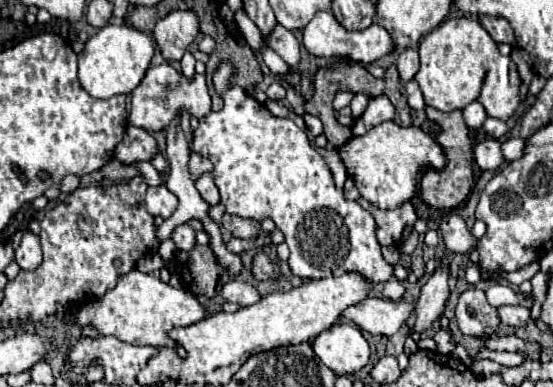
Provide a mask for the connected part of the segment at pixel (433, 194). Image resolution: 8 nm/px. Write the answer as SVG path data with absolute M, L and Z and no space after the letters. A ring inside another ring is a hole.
M426 107L426 115L430 121L434 121L436 125L440 125L440 135L436 137L436 141L440 143L440 147L444 149L446 155L446 167L442 171L427 169L422 172L420 178L420 192L422 199L442 211L450 211L460 207L470 191L472 191L472 183L474 183L474 175L472 175L472 161L474 161L474 153L472 153L472 141L468 135L468 127L462 119L462 111L450 111L450 113L442 113L434 107Z

